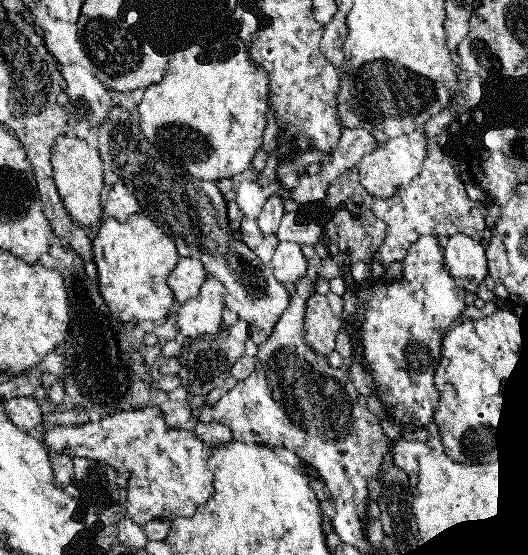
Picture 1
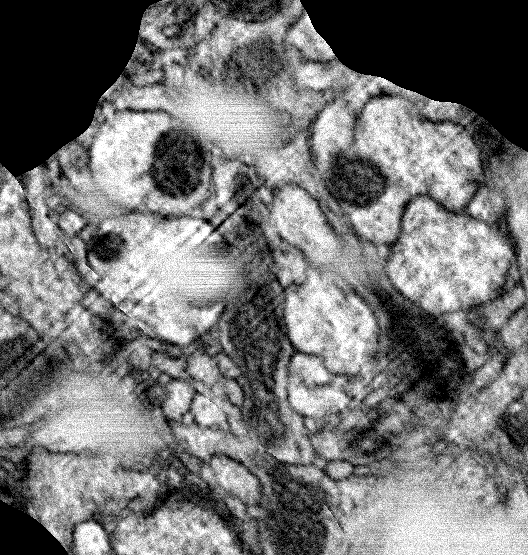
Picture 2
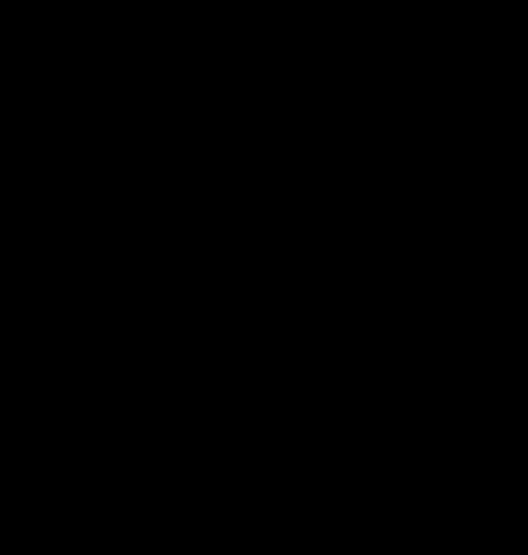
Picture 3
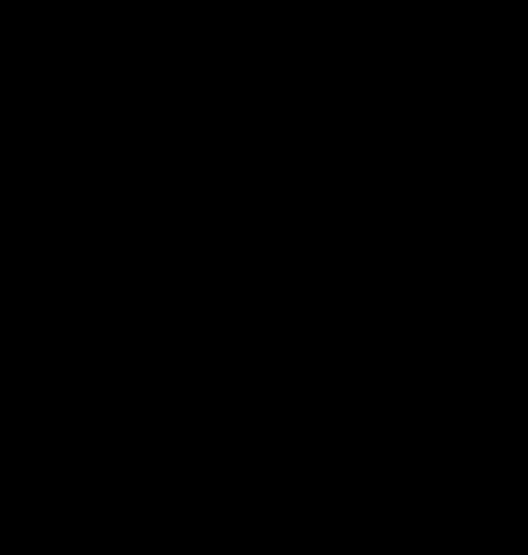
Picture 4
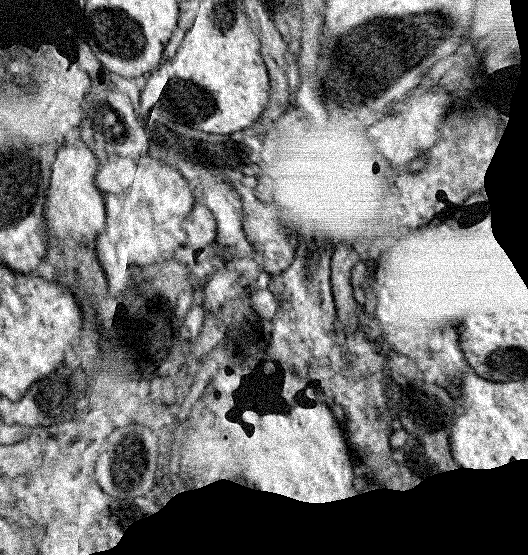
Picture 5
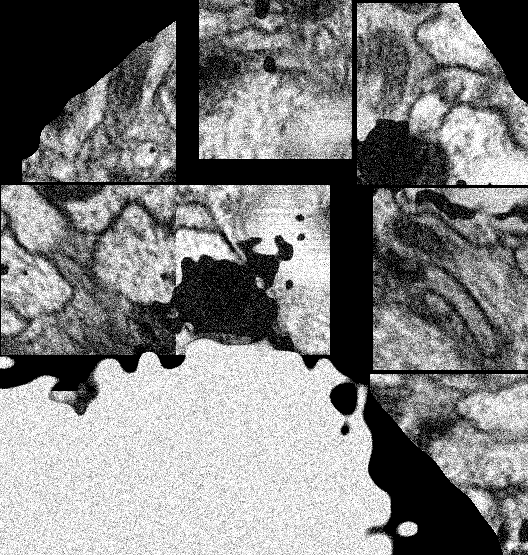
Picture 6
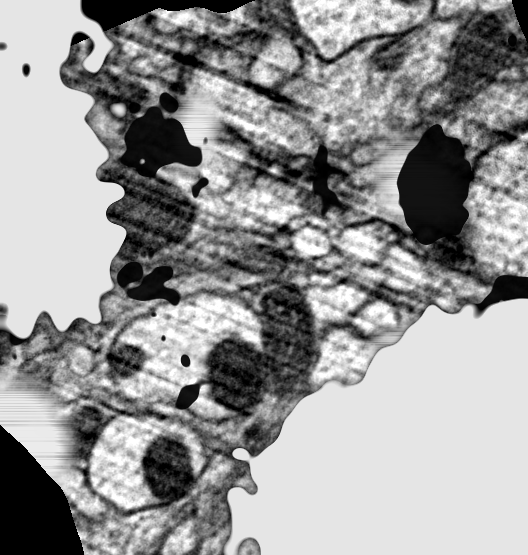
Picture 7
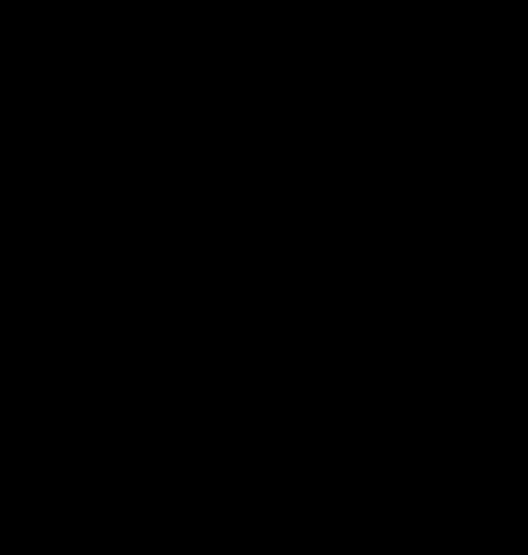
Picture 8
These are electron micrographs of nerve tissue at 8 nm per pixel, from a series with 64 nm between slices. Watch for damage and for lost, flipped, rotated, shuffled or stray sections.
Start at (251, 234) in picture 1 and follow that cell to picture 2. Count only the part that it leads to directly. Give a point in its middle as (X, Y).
(234, 392)

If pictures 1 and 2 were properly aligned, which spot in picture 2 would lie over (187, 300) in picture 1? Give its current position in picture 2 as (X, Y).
(323, 384)

